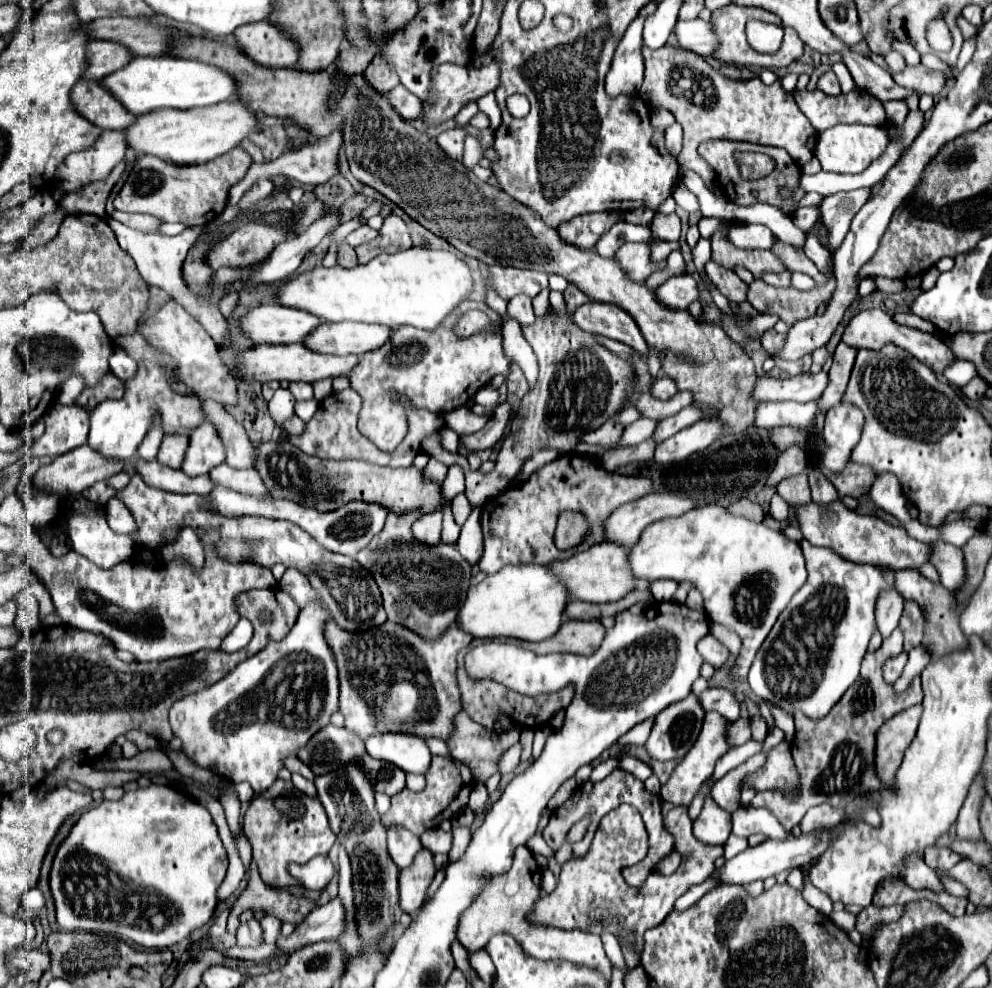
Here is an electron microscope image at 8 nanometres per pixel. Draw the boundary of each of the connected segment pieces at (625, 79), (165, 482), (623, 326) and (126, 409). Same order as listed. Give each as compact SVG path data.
M650 2L640 10L640 14L632 20L626 34L622 36L614 60L610 66L610 72L606 74L606 92L616 98L620 94L636 96L642 86L644 78L644 58L640 54L642 48L642 26L644 18L656 10L656 2Z
M142 458L136 460L136 472L140 478L154 488L166 490L166 492L180 492L180 494L210 494L214 488L212 480L208 476L186 476L182 470L172 470L168 466L162 466L160 462L152 460L146 462Z
M600 302L582 304L572 312L570 320L590 334L600 334L624 342L630 348L638 350L644 358L648 358L648 344L642 338L640 328L632 320L632 316L628 316L628 312L624 312L614 304L600 304Z
M140 362L138 374L126 382L124 398L122 400L104 400L90 414L88 446L94 448L100 456L104 454L106 460L112 458L112 460L128 462L130 458L136 456L136 450L152 424L152 416L156 410L164 418L166 434L190 432L192 428L196 428L204 422L204 414L200 410L200 398L180 396L180 394L172 392L158 362Z

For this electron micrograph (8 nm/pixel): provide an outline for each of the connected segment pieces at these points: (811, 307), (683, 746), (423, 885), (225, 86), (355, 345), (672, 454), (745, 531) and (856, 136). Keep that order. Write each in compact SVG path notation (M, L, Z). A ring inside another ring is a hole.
M834 278L828 284L816 286L808 292L800 292L796 288L772 288L762 280L754 280L748 288L748 302L760 314L776 314L782 322L792 326L798 320L816 314L818 304L828 302L832 292L834 292Z
M694 694L668 706L656 716L646 748L656 760L682 758L696 742L702 728L704 710Z
M422 848L412 864L408 868L400 870L400 908L414 916L424 902L426 890L430 882L434 880L436 866L434 866L434 854L428 848Z
M134 56L132 62L104 76L100 82L110 94L114 94L114 98L118 98L118 102L122 102L126 110L136 116L156 108L188 110L236 98L236 82L224 70L172 56Z
M324 322L316 326L306 338L304 346L318 354L346 356L346 354L364 354L376 350L390 338L390 328L380 324L362 324L362 322Z
M718 418L702 419L658 444L654 460L658 464L676 464L686 460L688 456L709 448L722 436L722 432L723 424Z
M718 504L692 508L678 518L664 518L646 526L634 548L628 552L628 564L636 578L646 578L648 582L660 578L672 578L676 582L692 580L700 588L710 620L730 628L742 640L736 664L728 672L734 682L746 682L752 660L778 614L806 582L804 556L798 542L788 540L782 532L766 528L762 522L754 524L742 516L734 516ZM762 574L768 576L768 582L764 584L768 596L754 600L746 588L754 588Z
M838 124L825 130L818 136L816 144L816 158L822 164L822 170L830 172L842 172L842 174L858 174L866 170L878 156L884 154L888 140L888 130L881 126L869 126L862 124Z

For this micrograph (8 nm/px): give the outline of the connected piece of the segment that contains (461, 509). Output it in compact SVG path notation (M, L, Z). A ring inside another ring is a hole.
M458 494L454 500L452 500L452 514L454 514L454 520L458 526L462 526L466 522L466 518L470 516L472 512L472 504L468 502L468 498L464 494Z

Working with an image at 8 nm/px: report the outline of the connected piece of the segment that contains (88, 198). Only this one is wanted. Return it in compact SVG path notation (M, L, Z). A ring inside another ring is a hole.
M124 162L120 166L116 166L108 178L104 180L98 180L98 182L92 182L88 186L82 186L80 190L76 192L70 192L70 194L64 194L62 200L60 200L60 206L68 212L68 214L96 214L96 216L104 216L104 204L106 204L106 198L112 190L112 186L120 180L124 172Z

